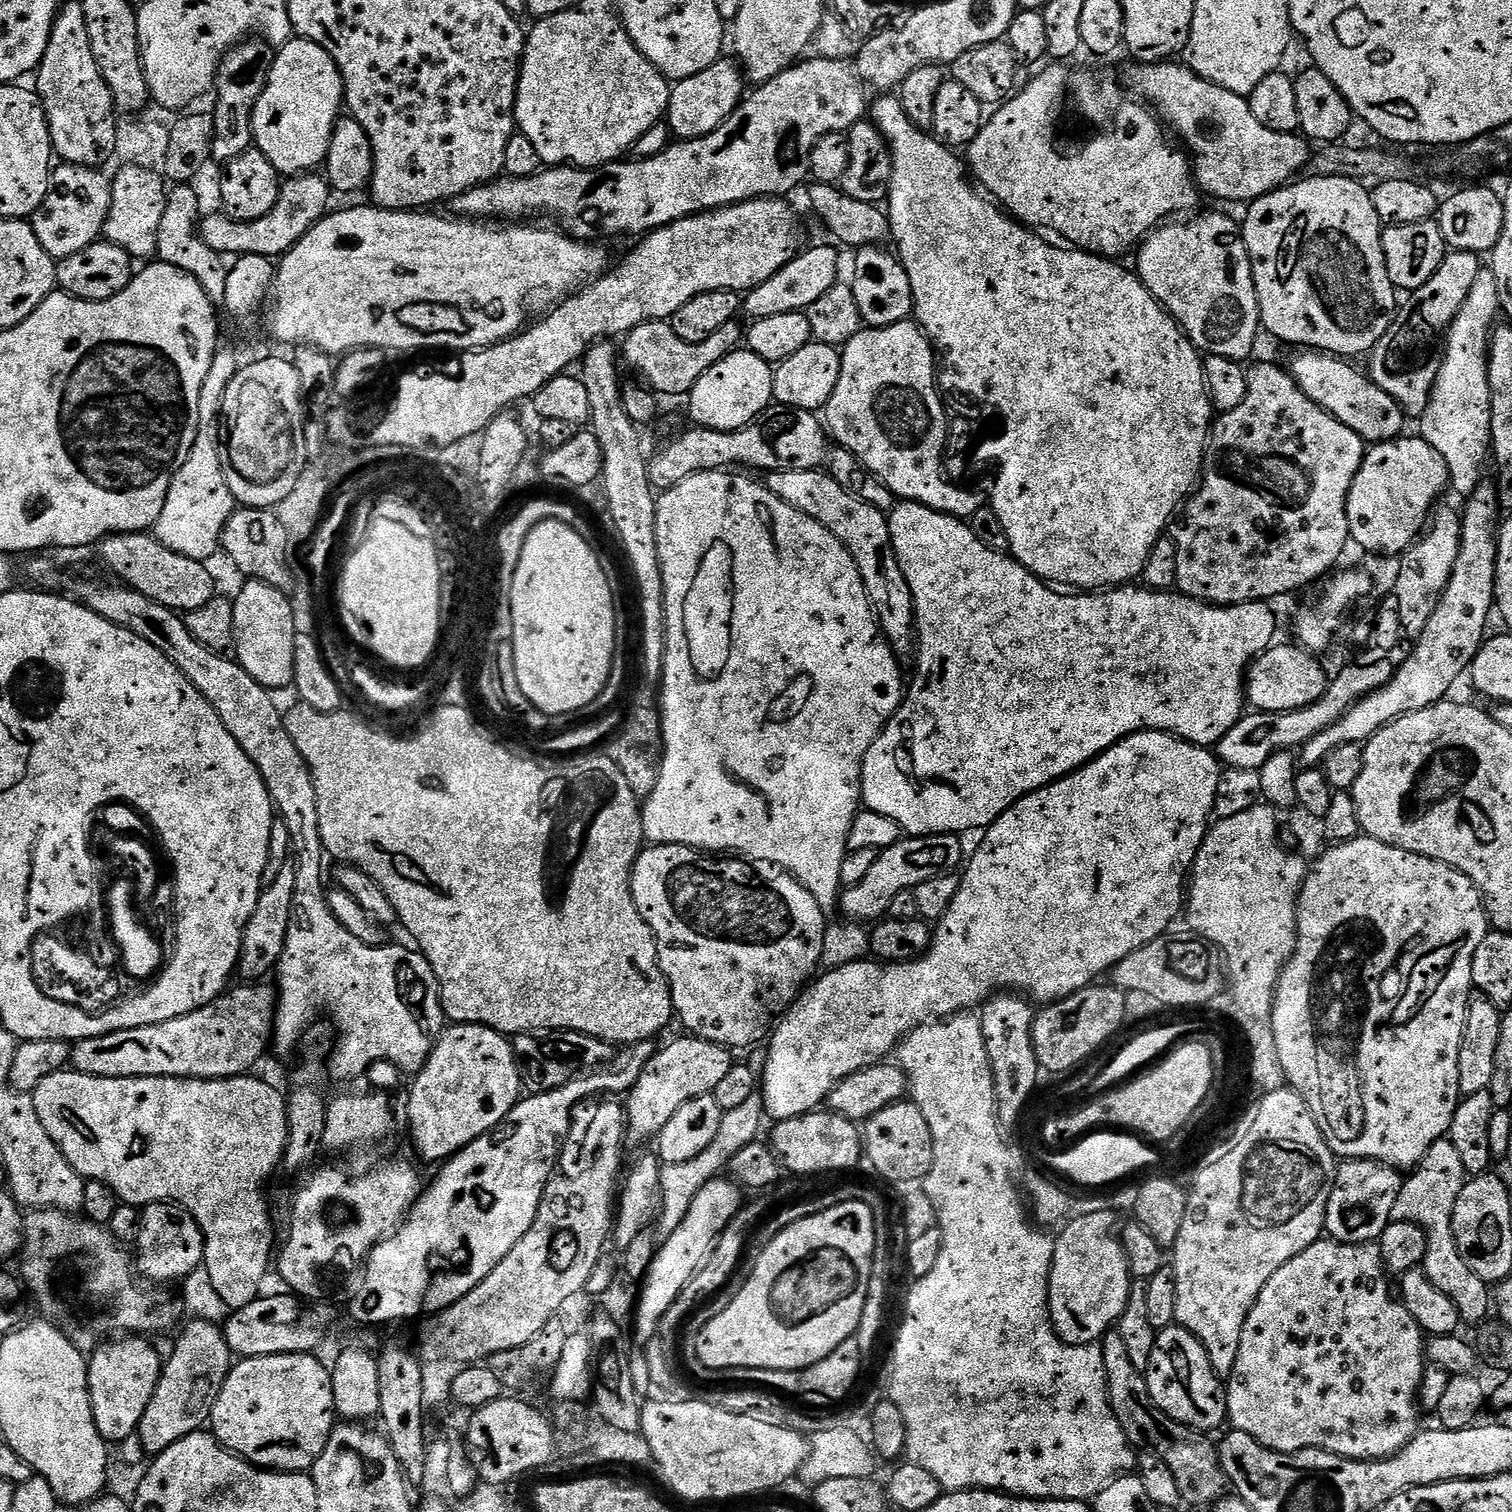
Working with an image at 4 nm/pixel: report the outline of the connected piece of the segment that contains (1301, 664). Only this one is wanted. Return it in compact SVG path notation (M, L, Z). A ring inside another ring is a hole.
M1274 644L1262 655L1257 656L1253 660L1251 667L1248 669L1248 674L1245 677L1245 697L1247 703L1255 711L1284 713L1290 710L1302 709L1320 700L1322 694L1328 689L1330 676L1329 673L1326 674L1323 666L1317 661L1319 659L1301 645L1293 645L1284 644L1279 646L1279 644Z

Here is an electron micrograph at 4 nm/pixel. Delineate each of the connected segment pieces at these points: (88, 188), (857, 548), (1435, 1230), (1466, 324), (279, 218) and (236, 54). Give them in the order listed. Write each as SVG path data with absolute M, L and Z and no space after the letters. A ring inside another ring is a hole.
M61 163L52 173L52 187L42 206L30 217L34 234L38 234L38 242L42 242L42 250L46 250L46 254L59 262L97 243L108 217L111 197L112 181L103 171Z
M818 468L767 473L766 486L782 498L782 502L802 510L802 514L814 518L814 522L826 526L826 530L830 530L830 534L850 550L850 558L854 558L858 574L862 574L862 586L866 586L872 613L884 639L897 657L911 657L916 639L916 611L906 574L902 574L902 566L898 566L898 558L894 554L886 513L870 506L870 502L862 502L862 498L854 498L854 494L842 490L842 486L834 482L830 473Z
M1442 1139L1434 1142L1430 1150L1422 1158L1422 1162L1411 1169L1405 1179L1402 1190L1398 1194L1398 1202L1394 1202L1393 1220L1410 1222L1424 1229L1426 1234L1426 1254L1423 1269L1426 1278L1454 1302L1458 1314L1465 1325L1479 1325L1490 1316L1490 1285L1482 1282L1470 1266L1466 1266L1466 1258L1458 1254L1458 1242L1454 1242L1454 1202L1458 1202L1458 1194L1462 1194L1462 1186L1466 1183L1466 1173L1462 1166L1462 1157L1454 1142ZM1412 1176L1412 1177L1411 1177ZM1489 1312L1489 1313L1488 1313Z
M1482 268L1475 279L1474 286L1463 302L1462 310L1454 318L1446 333L1446 347L1444 361L1438 370L1438 378L1432 387L1432 397L1423 414L1418 417L1419 435L1442 458L1448 467L1448 483L1451 491L1456 491L1461 498L1474 494L1474 490L1481 484L1480 471L1484 468L1492 447L1492 395L1490 394L1490 378L1488 377L1488 345L1492 343L1492 333L1497 327L1496 316L1501 313L1498 286L1491 269Z
M301 174L285 179L280 185L278 202L274 202L274 210L257 220L229 219L224 232L216 232L216 220L205 215L199 221L198 233L205 245L221 254L242 256L266 256L279 258L291 250L305 234L329 211L328 196L330 189L327 179L320 174Z
M245 38L220 59L214 85L216 112L211 113L214 126L212 160L215 163L218 162L217 165L225 165L229 160L238 158L238 154L247 152L253 147L252 115L254 106L268 81L273 55L273 45L269 44L267 40Z

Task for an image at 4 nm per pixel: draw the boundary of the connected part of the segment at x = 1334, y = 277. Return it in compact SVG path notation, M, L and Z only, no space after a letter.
M1310 177L1289 182L1283 188L1275 188L1270 194L1251 201L1247 205L1248 217L1242 220L1244 244L1248 247L1248 257L1252 263L1254 286L1258 294L1260 307L1260 323L1265 333L1269 332L1276 340L1285 340L1288 344L1301 344L1304 350L1315 350L1341 358L1363 357L1371 352L1382 334L1390 330L1392 319L1398 311L1398 290L1390 282L1390 274L1386 270L1386 254L1382 254L1382 225L1378 218L1378 210L1374 210L1371 191L1358 180L1350 177Z

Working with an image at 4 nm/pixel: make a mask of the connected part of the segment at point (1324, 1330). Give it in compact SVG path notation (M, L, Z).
M1331 1238L1314 1241L1309 1248L1302 1250L1302 1254L1290 1258L1290 1262L1282 1266L1282 1270L1274 1273L1270 1282L1262 1286L1262 1294L1258 1294L1258 1302L1254 1302L1242 1326L1242 1342L1238 1342L1238 1362L1234 1362L1234 1370L1226 1380L1227 1419L1230 1424L1232 1420L1231 1427L1235 1431L1250 1434L1250 1438L1275 1452L1321 1448L1324 1452L1345 1456L1351 1460L1386 1460L1413 1440L1418 1431L1418 1393L1421 1391L1421 1380L1426 1369L1426 1334L1418 1326L1418 1322L1414 1322L1414 1317L1410 1310L1406 1310L1403 1300L1394 1295L1393 1289L1392 1292L1388 1289L1387 1279L1389 1280L1389 1277L1380 1257L1379 1243L1339 1244Z

